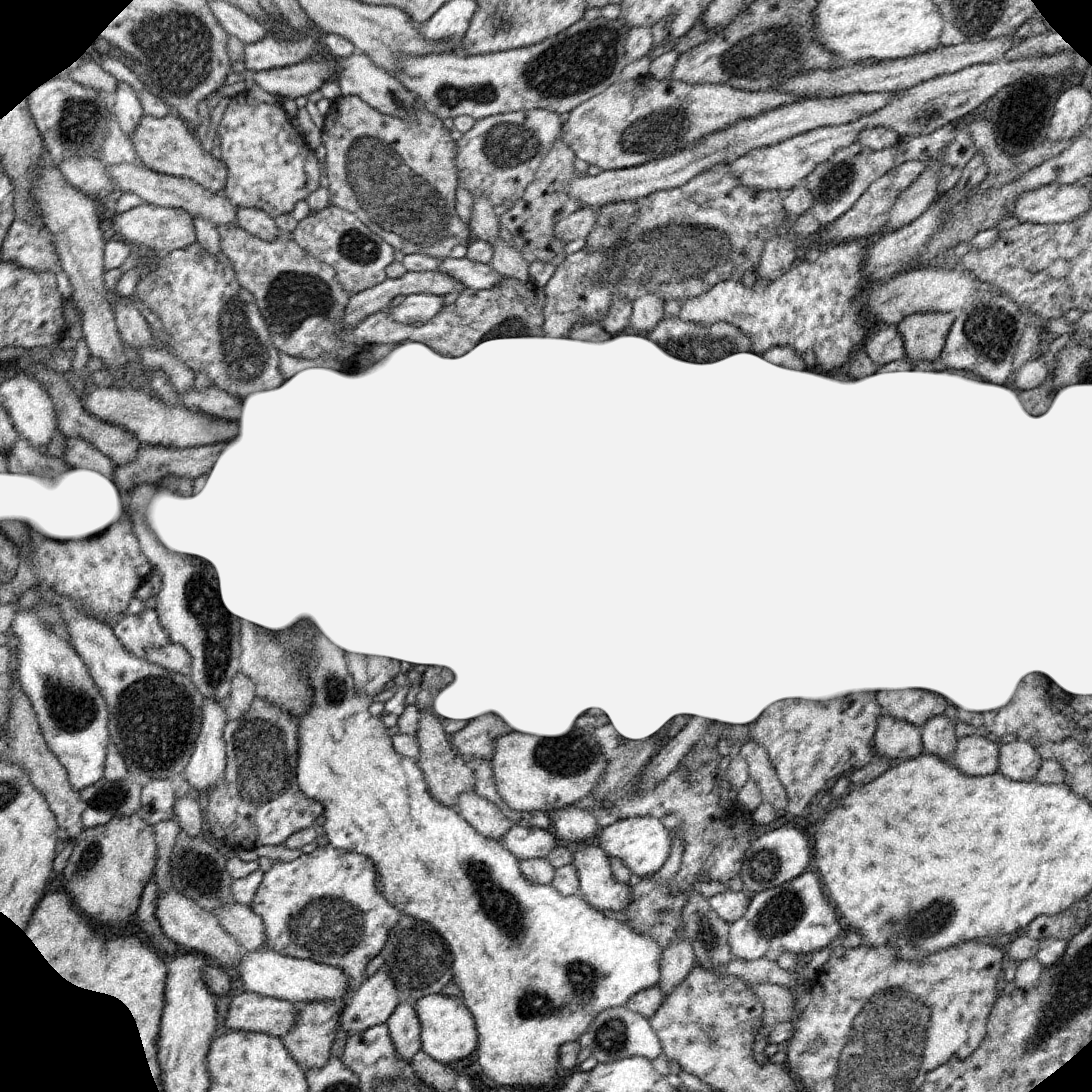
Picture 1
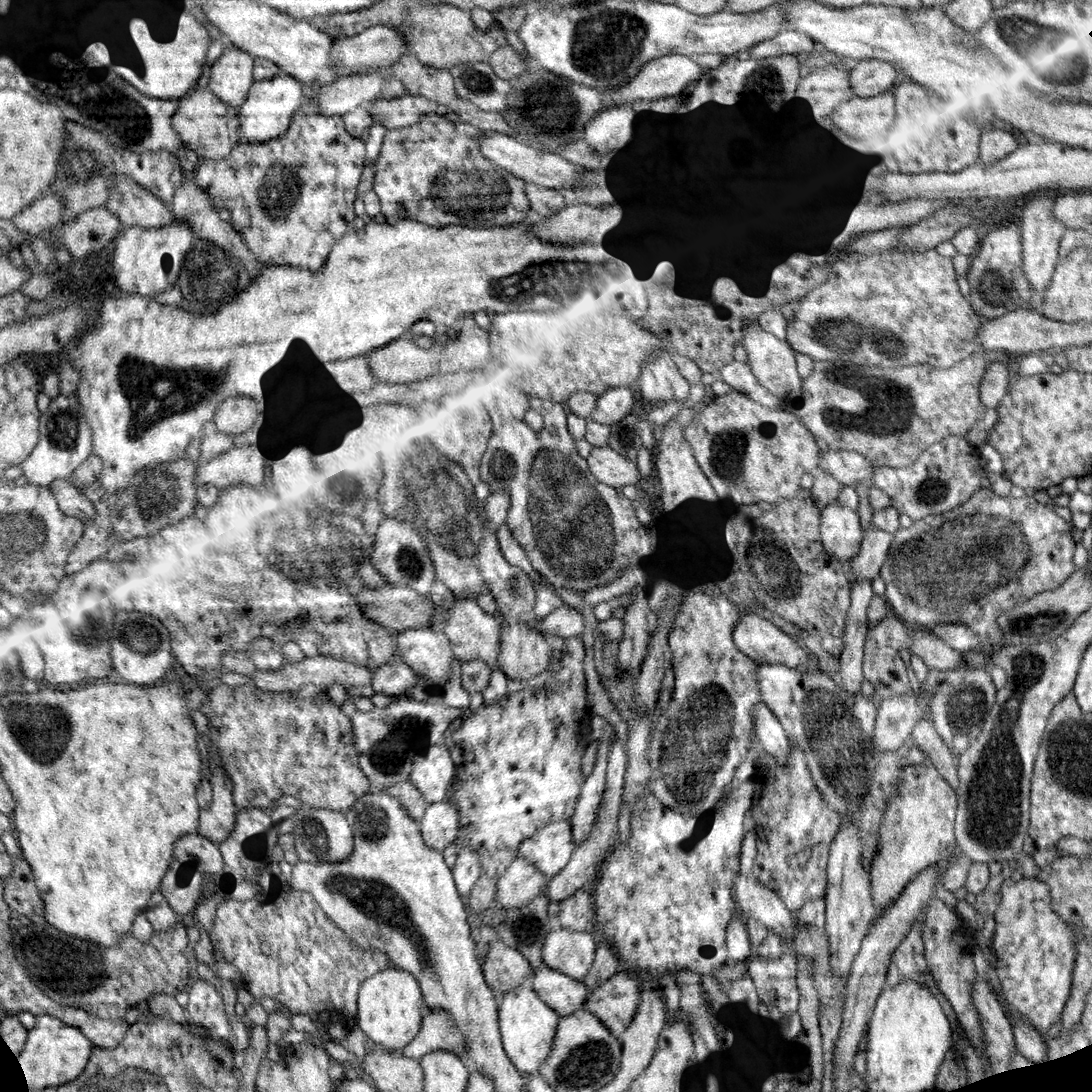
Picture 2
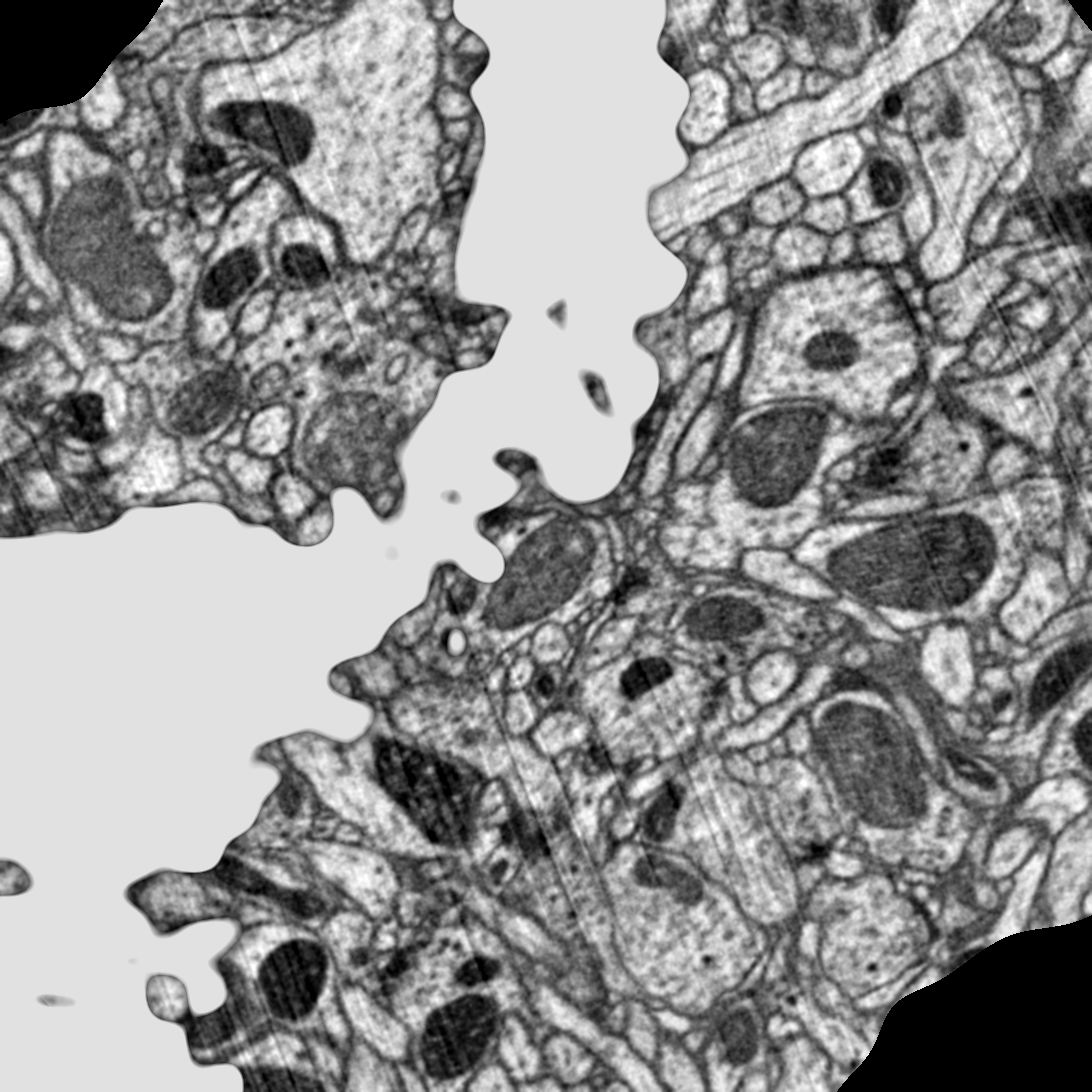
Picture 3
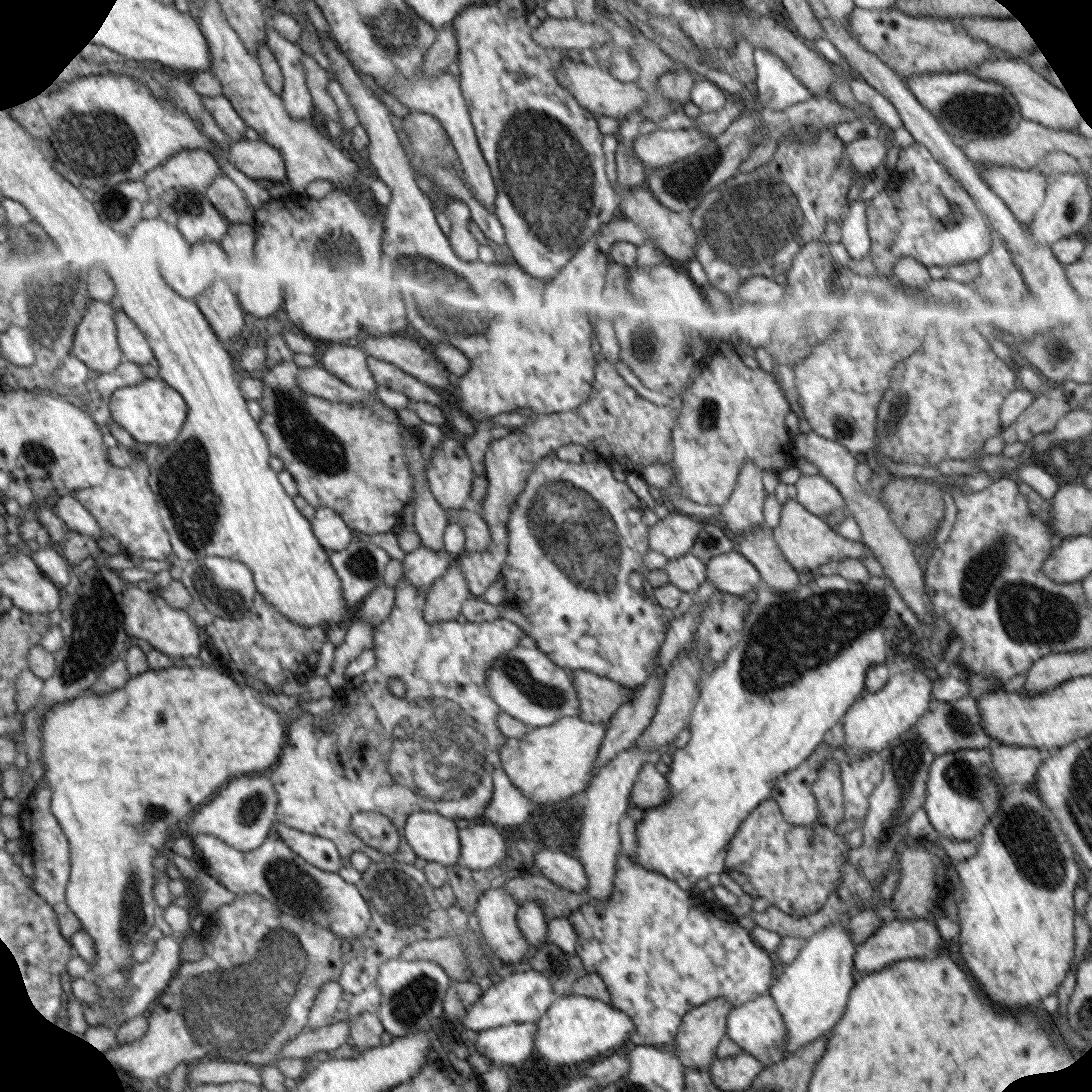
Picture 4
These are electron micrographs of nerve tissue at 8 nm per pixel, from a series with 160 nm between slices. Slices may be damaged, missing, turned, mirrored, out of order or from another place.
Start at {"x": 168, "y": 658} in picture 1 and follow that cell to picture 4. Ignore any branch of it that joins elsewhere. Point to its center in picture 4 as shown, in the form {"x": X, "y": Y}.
{"x": 946, "y": 726}

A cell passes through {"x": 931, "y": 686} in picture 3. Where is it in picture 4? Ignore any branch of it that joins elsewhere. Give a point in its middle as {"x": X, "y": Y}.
{"x": 654, "y": 149}

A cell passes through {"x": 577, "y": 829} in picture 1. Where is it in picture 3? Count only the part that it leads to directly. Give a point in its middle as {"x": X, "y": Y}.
{"x": 294, "y": 497}

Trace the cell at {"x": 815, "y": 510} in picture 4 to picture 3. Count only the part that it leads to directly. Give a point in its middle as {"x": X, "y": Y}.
{"x": 588, "y": 793}

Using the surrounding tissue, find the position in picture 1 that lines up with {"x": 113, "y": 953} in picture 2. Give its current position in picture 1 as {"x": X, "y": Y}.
{"x": 1083, "y": 807}

